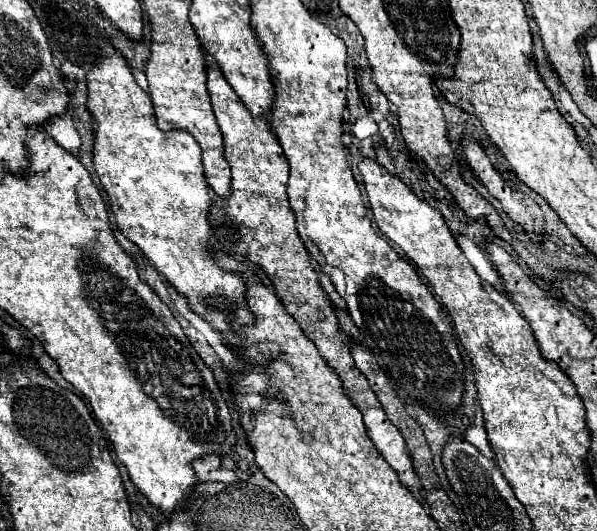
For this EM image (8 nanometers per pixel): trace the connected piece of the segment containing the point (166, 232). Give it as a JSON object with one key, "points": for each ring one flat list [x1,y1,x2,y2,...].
{"points":[[102,45,100,47,100,63,94,65,86,73,86,87,88,87,88,101,86,109,96,121,94,129,94,163,96,163,96,175,100,177,100,183,108,195,108,205,114,211,116,225,122,231,122,235,130,241,134,241,142,253,156,265,156,269,182,293,190,299,190,307,204,317,214,331,230,339,230,321,224,311,212,309,206,305,206,297,212,295,222,295,226,299,236,301,236,317,234,325,248,325,252,323,252,315,246,307,246,283,238,273,228,273,222,271,210,257,210,243,208,237,212,235,212,227,206,219,206,211,210,209,210,195,208,195,208,185,202,175,202,155,200,147,194,141,192,135,186,131,170,131,164,133,156,127,156,119,152,115,152,103,148,93,134,81,130,67,126,65,126,59,116,53,114,47]]}

